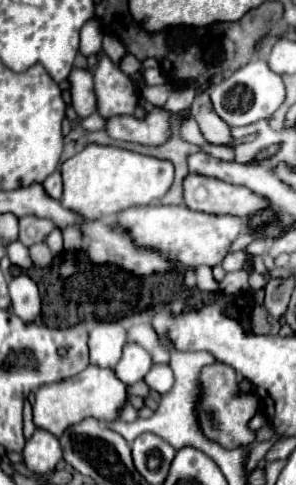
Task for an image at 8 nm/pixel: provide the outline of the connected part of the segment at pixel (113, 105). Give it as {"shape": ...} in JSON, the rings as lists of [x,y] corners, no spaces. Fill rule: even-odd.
{"shape":[[[103,55],[93,73],[95,77],[95,97],[97,113],[101,117],[113,115],[131,115],[139,103],[137,85],[129,75],[119,71],[119,67]]]}

